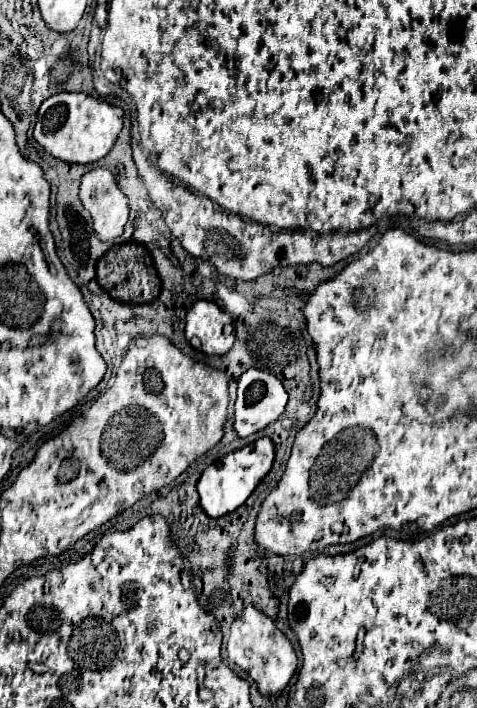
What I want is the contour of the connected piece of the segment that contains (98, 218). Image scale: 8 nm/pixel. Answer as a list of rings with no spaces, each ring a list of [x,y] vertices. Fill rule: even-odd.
[[[96,167],[82,177],[80,201],[92,217],[98,239],[116,241],[122,235],[128,221],[128,199],[108,169]]]

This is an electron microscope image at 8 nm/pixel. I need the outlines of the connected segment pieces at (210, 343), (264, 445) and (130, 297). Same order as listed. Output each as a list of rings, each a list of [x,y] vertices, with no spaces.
[[[198,301],[186,315],[186,339],[190,341],[192,337],[200,339],[200,343],[202,343],[200,351],[204,351],[208,355],[224,355],[234,345],[234,321],[214,301]]]
[[[260,437],[254,443],[228,453],[226,457],[222,457],[220,461],[216,461],[214,465],[210,465],[200,481],[198,481],[198,493],[200,493],[200,507],[204,509],[204,513],[208,517],[222,517],[226,513],[236,511],[248,497],[250,493],[256,489],[256,485],[268,475],[268,471],[272,469],[274,463],[274,453],[276,447],[272,443],[272,439],[268,437]]]
[[[122,243],[114,245],[96,265],[96,281],[104,291],[110,293],[112,299],[130,303],[130,305],[146,305],[156,301],[160,295],[160,277],[154,267],[150,251],[140,243]]]

